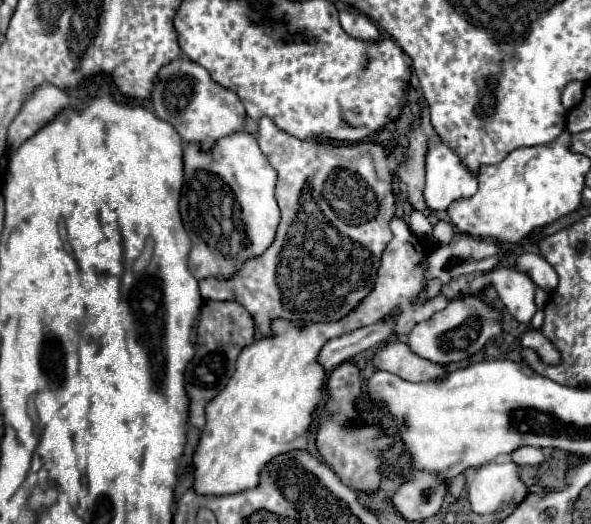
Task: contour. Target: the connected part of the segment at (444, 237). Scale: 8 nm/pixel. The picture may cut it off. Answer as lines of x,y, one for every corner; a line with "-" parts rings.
438,221
438,223
434,225
432,237
434,237
434,241
436,241
438,245
446,245
446,243
450,243
450,239
454,237
454,229
452,229
452,225
446,223
446,221

